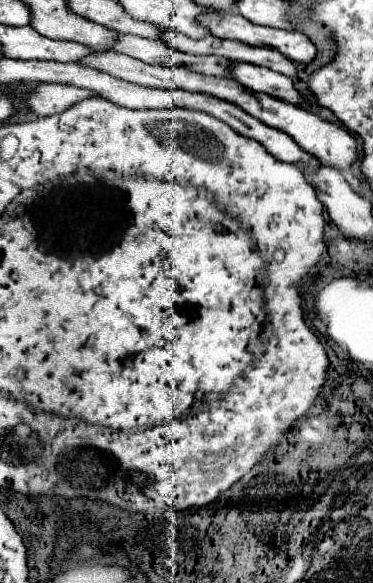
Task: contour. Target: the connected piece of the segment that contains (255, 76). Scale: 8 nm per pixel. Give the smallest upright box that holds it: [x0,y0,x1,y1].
[231,63,303,105]

